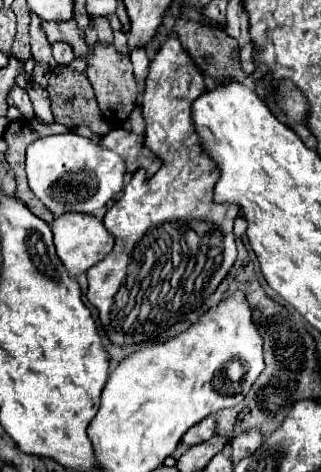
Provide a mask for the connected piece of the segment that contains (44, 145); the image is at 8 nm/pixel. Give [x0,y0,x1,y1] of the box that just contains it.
[25,133,125,217]

